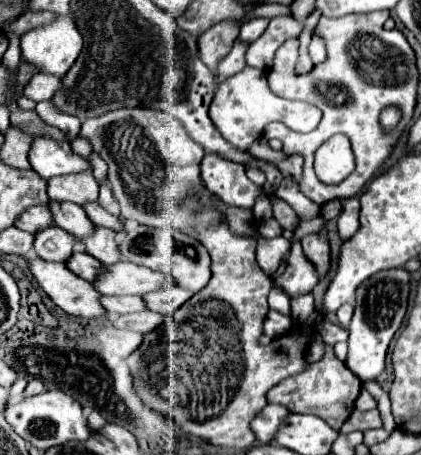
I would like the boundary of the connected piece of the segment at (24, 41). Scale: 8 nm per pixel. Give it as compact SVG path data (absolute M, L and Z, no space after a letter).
M59 16L57 22L21 38L21 60L43 74L63 76L79 52L81 34L77 34L77 26L69 22L69 16Z

